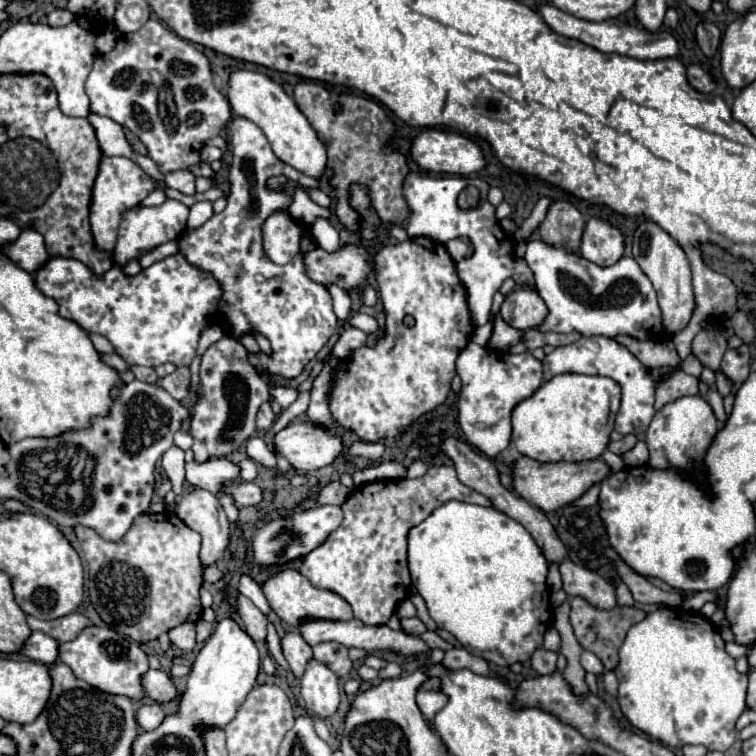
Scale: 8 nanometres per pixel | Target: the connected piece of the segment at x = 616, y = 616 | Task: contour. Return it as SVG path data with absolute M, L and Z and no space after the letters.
M573 598L571 600L571 626L573 632L583 646L583 650L593 652L605 666L605 670L613 670L619 662L619 646L625 640L625 634L629 626L641 622L645 618L645 612L635 610L635 608L611 608L611 610L597 610L585 602L585 598Z

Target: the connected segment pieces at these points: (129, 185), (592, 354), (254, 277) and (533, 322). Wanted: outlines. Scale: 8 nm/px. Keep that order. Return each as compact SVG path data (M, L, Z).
M115 156L115 158L103 158L101 166L99 166L99 174L93 186L93 198L91 198L91 214L89 214L89 222L91 222L91 234L95 240L95 248L103 250L103 252L113 252L115 248L115 240L117 240L117 228L119 222L123 218L123 214L137 206L149 192L155 190L155 180L151 176L147 176L139 164L135 164L129 158L123 156Z
M589 336L589 338L579 338L575 344L555 348L543 358L543 378L549 380L557 374L599 374L599 376L609 376L621 384L623 396L621 396L621 408L615 418L615 430L619 434L635 434L637 438L645 436L645 430L655 414L653 402L655 402L655 382L651 378L651 372L625 350L625 346L613 342L611 338L605 336Z
M237 116L231 120L229 142L233 146L233 162L229 172L231 190L227 208L221 214L213 214L197 230L189 230L185 238L179 238L179 252L185 254L191 264L211 272L221 282L223 298L219 312L225 316L227 330L233 338L239 338L251 330L257 330L269 338L273 354L249 354L249 362L259 370L265 366L271 376L295 378L337 330L337 318L327 288L309 280L301 262L303 254L317 246L309 232L303 238L299 256L289 264L279 266L265 256L261 242L261 222L265 222L273 210L287 210L291 204L289 194L271 192L265 188L265 182L271 176L285 176L307 188L317 188L317 180L281 162L273 154L265 134L247 118Z
M515 288L501 306L501 318L517 330L543 324L547 314L549 310L545 302L531 288Z

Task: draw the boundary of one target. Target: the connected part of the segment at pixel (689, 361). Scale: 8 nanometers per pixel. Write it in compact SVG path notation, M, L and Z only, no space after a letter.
M687 356L683 362L681 362L681 370L685 370L687 374L691 374L691 376L701 376L701 370L703 370L703 366L701 366L701 362L697 360L697 356Z

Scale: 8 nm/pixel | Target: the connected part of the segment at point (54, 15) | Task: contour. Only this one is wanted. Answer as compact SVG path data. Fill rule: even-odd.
M55 8L47 16L47 20L49 20L49 26L65 26L65 24L69 24L73 20L73 14L67 8Z

